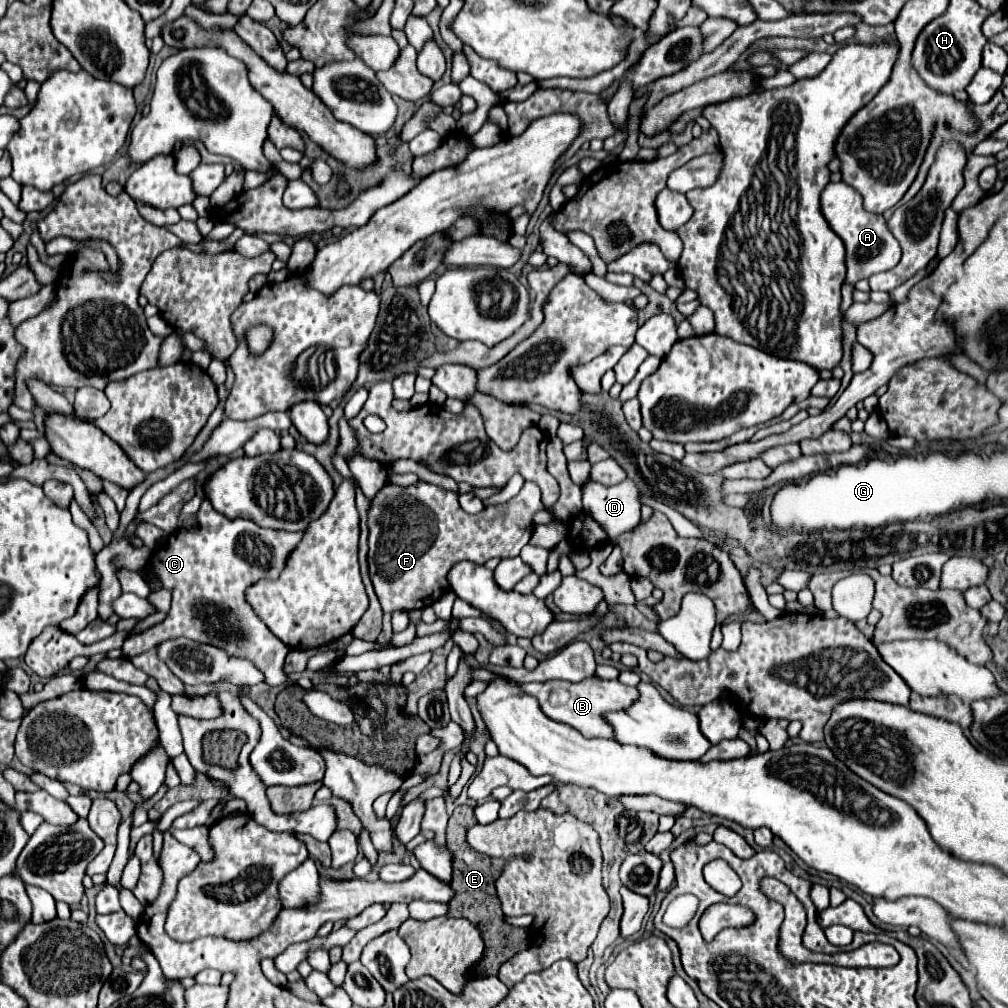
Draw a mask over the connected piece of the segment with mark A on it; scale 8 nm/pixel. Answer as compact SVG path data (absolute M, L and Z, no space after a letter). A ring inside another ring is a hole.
M829 183L821 193L821 211L831 225L831 229L843 239L847 255L847 277L845 283L855 285L859 279L867 279L879 271L887 271L895 267L901 259L901 247L897 239L891 235L887 221L883 215L869 213L863 209L863 199L859 191L855 191L847 183Z

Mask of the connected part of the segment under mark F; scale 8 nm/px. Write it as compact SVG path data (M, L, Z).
M387 481L369 507L369 575L383 611L411 611L433 605L441 593L449 591L447 575L459 561L483 565L491 557L519 555L531 539L533 515L543 509L547 507L541 501L541 489L531 481L525 481L513 499L485 505L477 515L461 509L455 491L427 481L409 487Z

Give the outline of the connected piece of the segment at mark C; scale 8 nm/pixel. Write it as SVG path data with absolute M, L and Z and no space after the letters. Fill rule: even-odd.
M203 499L197 511L197 527L181 527L173 531L167 537L167 543L157 547L149 559L153 577L157 577L157 581L161 581L161 589L171 591L173 597L167 617L147 627L141 635L127 639L122 647L126 657L103 659L97 663L95 671L123 681L123 673L131 673L131 661L127 657L143 653L155 647L157 641L169 637L189 637L193 641L223 647L223 651L227 651L229 655L239 655L239 659L251 659L251 663L255 663L255 667L263 671L267 685L285 683L287 675L283 673L283 661L289 653L289 647L281 639L277 639L255 615L255 609L245 599L245 591L247 587L251 587L251 583L259 583L261 579L275 581L285 567L287 555L291 555L291 551L301 543L301 537L303 531L275 531L263 529L247 519L227 519L211 507L209 500ZM249 537L259 549L261 545L265 547L267 559L247 559L243 545ZM223 615L227 615L227 621L239 629L239 637L227 633L227 621L223 619Z

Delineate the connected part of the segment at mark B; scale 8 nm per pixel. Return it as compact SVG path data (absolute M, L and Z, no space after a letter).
M591 677L581 683L553 679L545 683L521 683L519 687L521 691L525 691L527 695L533 695L539 701L541 711L547 717L575 727L585 737L603 737L603 739L615 739L611 731L611 723L607 723L605 715L611 711L623 711L631 703L635 703L635 699L639 699L637 687L627 687L619 681L603 681L599 677Z

